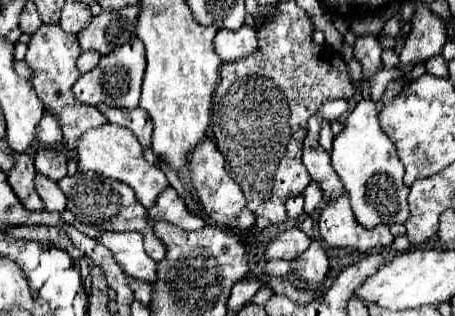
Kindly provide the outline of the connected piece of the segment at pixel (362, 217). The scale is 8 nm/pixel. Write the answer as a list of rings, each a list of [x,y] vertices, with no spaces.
[[[360,99],[356,109],[346,117],[344,129],[334,137],[332,167],[350,195],[356,221],[364,227],[404,223],[408,219],[408,187],[404,185],[404,167],[396,155],[396,147],[378,123],[378,109],[372,99]]]

